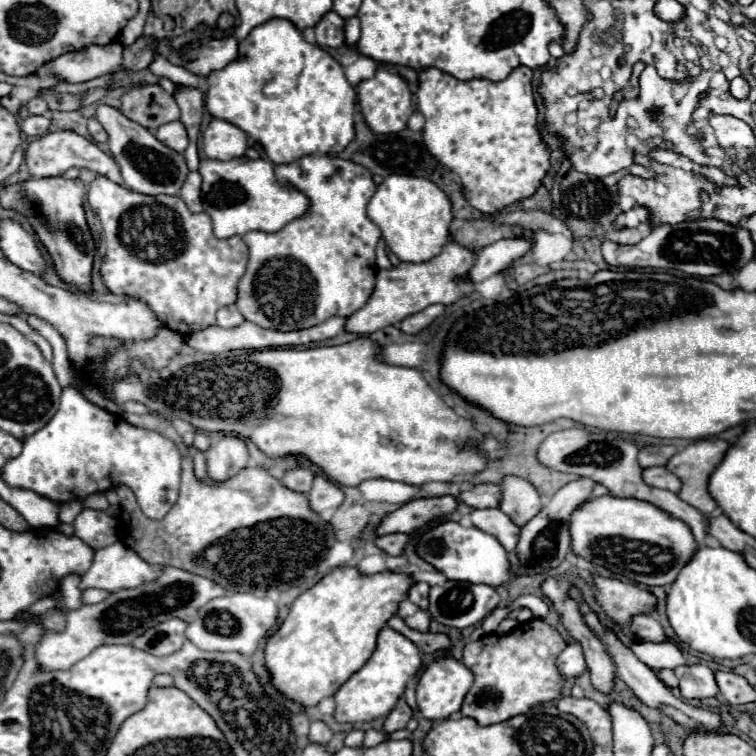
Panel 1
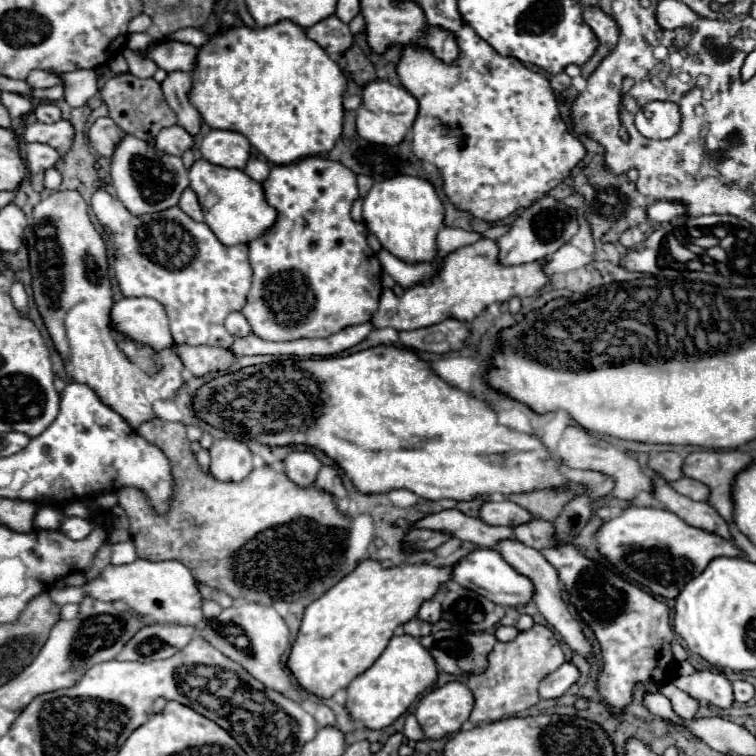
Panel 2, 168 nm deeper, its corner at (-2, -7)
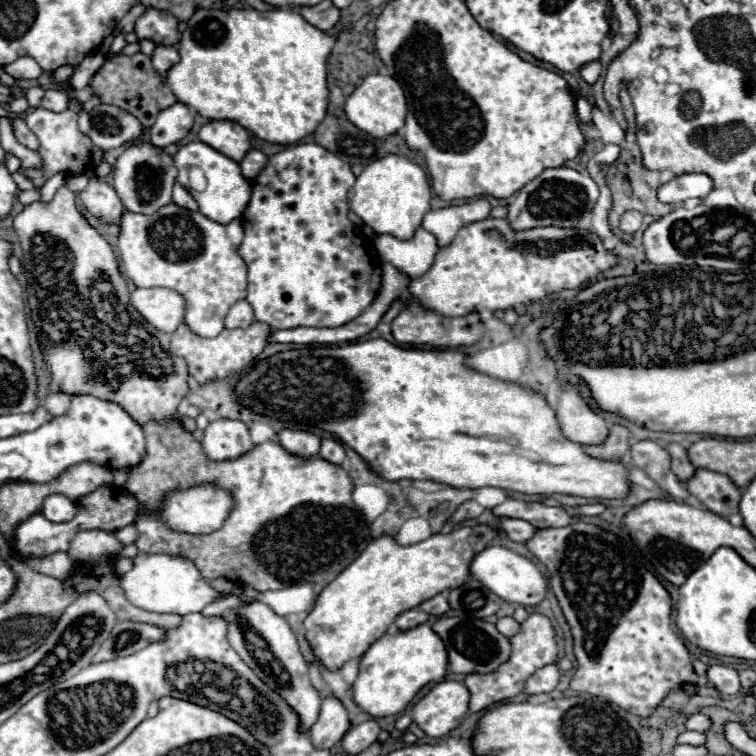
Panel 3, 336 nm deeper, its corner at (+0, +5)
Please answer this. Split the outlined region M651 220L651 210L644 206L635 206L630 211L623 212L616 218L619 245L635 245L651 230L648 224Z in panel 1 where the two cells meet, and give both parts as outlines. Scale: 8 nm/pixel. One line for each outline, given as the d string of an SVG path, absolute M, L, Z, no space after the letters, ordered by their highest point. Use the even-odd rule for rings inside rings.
M635 206L630 211L623 212L616 218L615 224L617 228L634 228L643 224L647 224L651 220L651 210L644 206Z
M648 223L634 228L619 228L617 230L618 239L616 239L616 241L618 241L619 245L635 245L641 241L641 238L643 238L649 230L651 230L651 226Z

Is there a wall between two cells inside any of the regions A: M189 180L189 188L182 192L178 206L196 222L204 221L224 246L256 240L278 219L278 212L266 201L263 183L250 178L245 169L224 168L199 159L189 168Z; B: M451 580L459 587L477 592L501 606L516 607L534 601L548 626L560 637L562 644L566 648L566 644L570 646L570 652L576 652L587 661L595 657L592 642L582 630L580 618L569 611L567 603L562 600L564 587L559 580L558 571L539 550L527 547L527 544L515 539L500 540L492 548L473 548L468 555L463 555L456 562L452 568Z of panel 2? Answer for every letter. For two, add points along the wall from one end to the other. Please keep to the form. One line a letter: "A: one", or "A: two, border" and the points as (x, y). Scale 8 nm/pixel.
A: two, border (189, 188), (197, 196), (203, 220)
B: two, border (492, 547), (531, 582), (533, 587), (531, 600)

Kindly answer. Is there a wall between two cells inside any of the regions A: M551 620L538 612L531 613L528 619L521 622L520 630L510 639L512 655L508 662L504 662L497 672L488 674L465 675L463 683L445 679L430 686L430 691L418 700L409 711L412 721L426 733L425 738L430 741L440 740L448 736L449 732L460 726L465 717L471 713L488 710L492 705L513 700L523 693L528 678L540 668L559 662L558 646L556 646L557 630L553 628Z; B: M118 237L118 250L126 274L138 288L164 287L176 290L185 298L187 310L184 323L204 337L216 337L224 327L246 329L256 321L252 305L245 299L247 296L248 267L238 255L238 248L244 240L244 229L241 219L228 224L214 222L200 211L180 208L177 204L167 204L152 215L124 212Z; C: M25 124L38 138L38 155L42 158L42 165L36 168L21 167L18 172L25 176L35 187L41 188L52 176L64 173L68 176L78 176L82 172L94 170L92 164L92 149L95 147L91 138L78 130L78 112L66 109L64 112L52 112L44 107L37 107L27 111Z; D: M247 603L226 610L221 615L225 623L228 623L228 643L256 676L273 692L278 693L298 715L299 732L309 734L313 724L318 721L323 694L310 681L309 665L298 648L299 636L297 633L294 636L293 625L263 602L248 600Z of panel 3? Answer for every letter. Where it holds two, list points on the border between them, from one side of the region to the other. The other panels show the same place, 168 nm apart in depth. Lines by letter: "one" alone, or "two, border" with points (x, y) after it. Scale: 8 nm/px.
A: two, border (463, 682), (469, 692), (469, 713)
B: two, border (244, 299), (238, 299), (229, 308), (224, 319), (225, 326)
C: one
D: one

